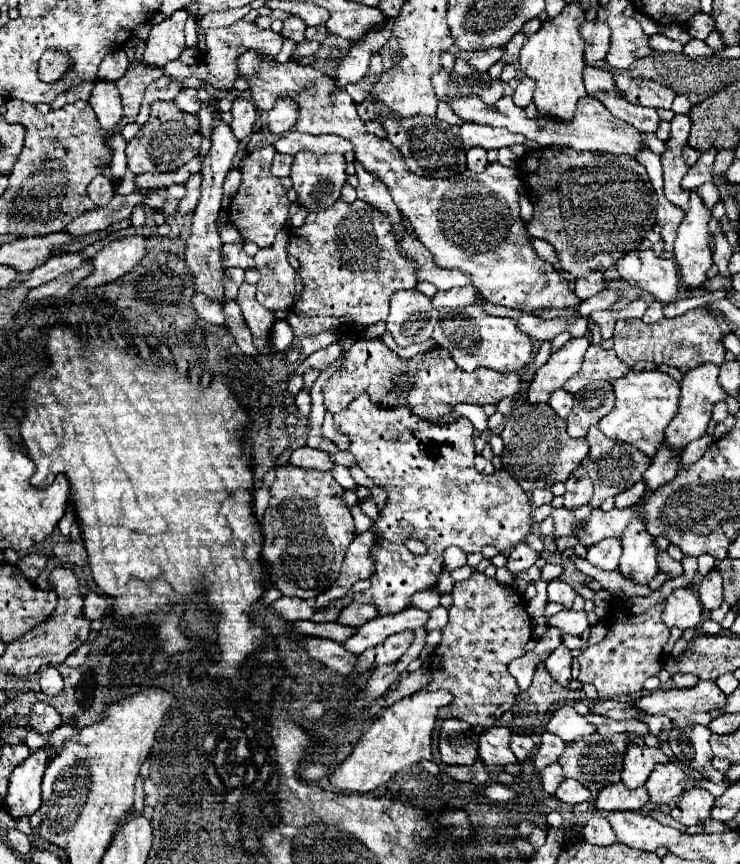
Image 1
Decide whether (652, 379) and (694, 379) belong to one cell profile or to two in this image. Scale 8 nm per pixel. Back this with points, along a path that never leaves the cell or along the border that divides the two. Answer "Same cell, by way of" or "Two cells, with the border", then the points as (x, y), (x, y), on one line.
Two cells, with the border (664, 441), (665, 430), (667, 429), (667, 426), (669, 426), (671, 420), (677, 415), (678, 412), (680, 398), (679, 383)

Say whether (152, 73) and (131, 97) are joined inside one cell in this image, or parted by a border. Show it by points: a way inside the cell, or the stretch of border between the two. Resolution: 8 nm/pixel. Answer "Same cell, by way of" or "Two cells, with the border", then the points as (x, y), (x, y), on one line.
Same cell, by way of (134, 88)

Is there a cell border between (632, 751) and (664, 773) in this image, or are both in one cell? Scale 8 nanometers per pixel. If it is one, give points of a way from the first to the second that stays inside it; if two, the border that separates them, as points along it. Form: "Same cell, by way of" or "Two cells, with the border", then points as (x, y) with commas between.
Two cells, with the border (644, 787), (646, 781), (649, 779), (649, 776), (651, 775), (651, 772), (653, 772), (653, 770), (659, 764), (668, 764), (670, 762)

